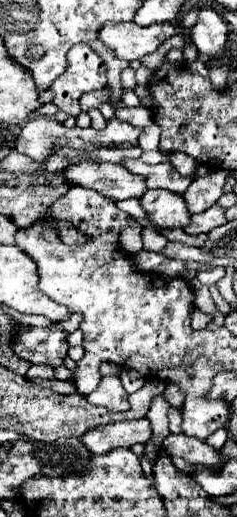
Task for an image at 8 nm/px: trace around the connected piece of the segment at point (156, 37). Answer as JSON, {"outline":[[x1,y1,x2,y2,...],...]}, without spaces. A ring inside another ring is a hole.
{"outline":[[118,22,104,26,104,30,100,30,100,40,108,48,112,48,120,60,130,62,156,52,158,46,174,34,178,34,178,28,172,22,160,22,150,26]]}

